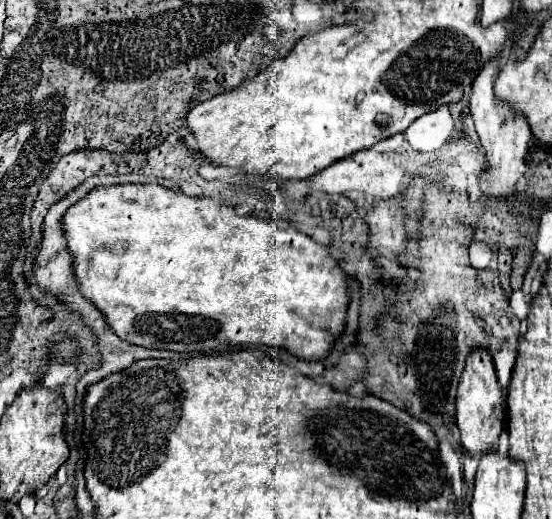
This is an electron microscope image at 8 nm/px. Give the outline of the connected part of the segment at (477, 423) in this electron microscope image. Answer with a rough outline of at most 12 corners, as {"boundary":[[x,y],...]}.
{"boundary":[[486,350],[466,360],[456,424],[470,456],[498,450],[502,388]]}

